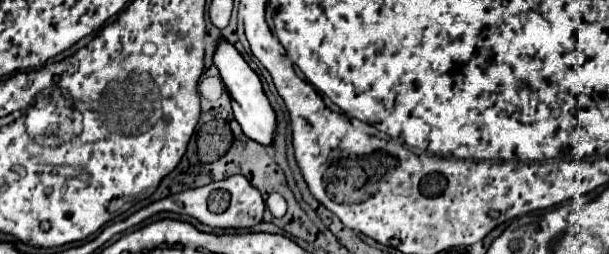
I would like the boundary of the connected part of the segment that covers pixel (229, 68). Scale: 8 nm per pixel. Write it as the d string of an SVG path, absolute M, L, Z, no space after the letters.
M220 37L220 39L216 41L214 65L218 67L220 77L222 77L222 81L226 83L226 91L228 91L228 95L230 95L230 99L232 99L232 111L234 111L234 117L236 117L236 121L240 123L242 131L244 131L250 139L254 139L254 141L258 141L258 143L262 143L262 145L270 145L270 143L272 143L272 137L274 137L274 129L276 129L276 115L274 115L274 111L272 111L272 105L270 105L268 97L264 95L260 77L250 69L250 65L248 65L248 63L244 61L244 57L236 51L236 47L234 47L228 39L224 39L224 37Z

